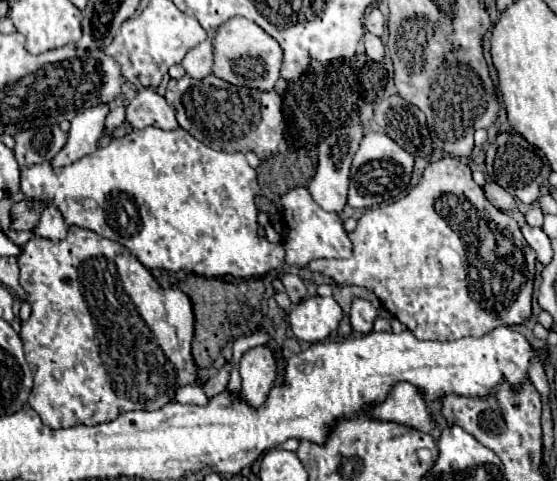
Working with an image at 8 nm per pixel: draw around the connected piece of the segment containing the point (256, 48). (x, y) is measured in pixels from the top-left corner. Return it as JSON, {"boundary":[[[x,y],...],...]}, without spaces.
{"boundary":[[[232,17],[216,29],[214,37],[214,69],[212,73],[232,85],[258,91],[272,91],[280,79],[282,47],[260,25],[244,17]]]}

